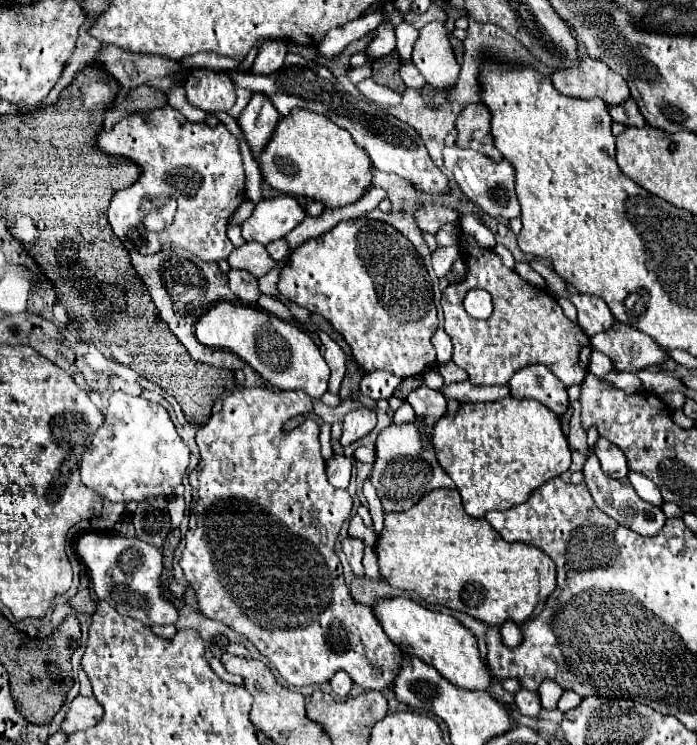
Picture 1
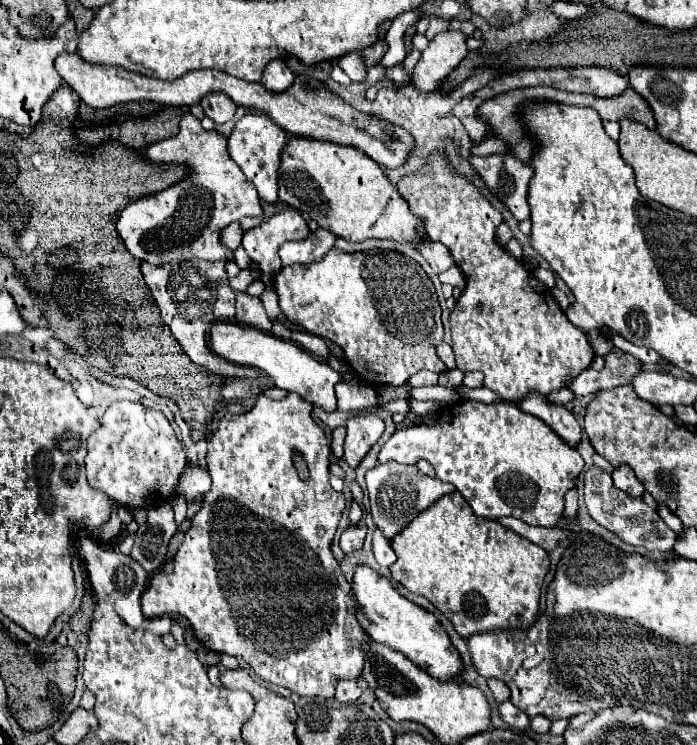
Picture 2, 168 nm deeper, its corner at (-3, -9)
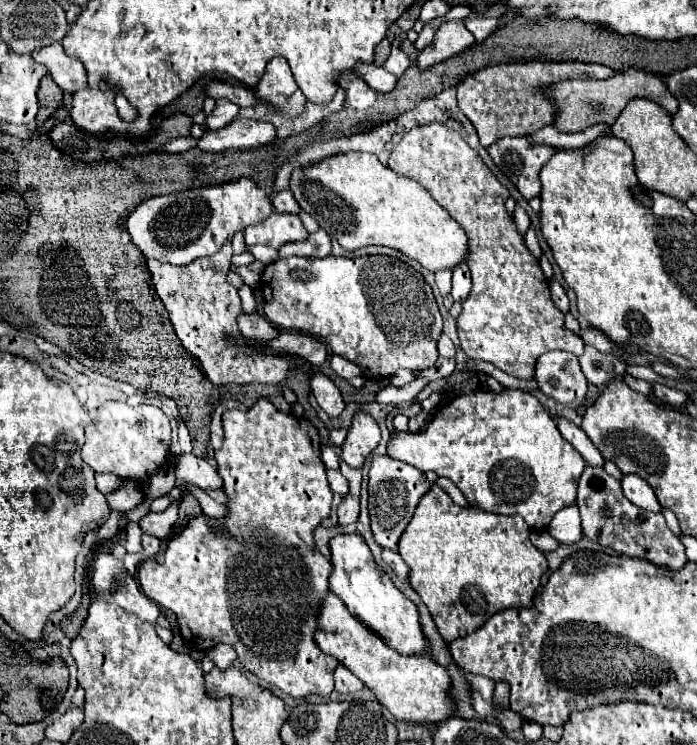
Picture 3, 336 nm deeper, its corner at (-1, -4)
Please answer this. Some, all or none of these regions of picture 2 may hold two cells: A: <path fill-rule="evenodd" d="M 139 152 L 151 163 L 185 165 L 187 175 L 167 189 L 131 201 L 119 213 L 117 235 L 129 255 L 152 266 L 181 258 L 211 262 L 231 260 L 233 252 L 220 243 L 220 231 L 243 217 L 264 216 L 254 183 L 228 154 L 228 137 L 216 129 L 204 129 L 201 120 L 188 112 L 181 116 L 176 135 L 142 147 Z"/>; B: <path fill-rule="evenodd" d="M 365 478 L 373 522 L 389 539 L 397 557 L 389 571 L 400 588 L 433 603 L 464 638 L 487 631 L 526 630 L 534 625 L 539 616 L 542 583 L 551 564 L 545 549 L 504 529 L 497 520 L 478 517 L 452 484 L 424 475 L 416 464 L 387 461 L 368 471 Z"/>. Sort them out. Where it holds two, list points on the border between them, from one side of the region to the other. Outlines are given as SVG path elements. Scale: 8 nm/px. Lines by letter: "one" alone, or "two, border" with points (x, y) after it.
A: one
B: two, border (454, 489), (451, 493), (440, 496), (430, 506), (422, 510), (389, 540)

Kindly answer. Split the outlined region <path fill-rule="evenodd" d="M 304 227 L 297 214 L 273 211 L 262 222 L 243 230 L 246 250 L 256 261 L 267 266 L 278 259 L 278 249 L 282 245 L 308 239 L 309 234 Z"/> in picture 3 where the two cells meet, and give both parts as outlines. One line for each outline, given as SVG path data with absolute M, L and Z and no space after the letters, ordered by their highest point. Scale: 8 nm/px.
M273 211L262 222L247 226L243 235L246 245L261 244L280 249L286 243L308 239L309 234L304 227L297 214Z
M261 244L246 245L246 250L247 252L250 252L252 256L254 256L256 261L259 261L265 266L275 262L279 257L278 249Z

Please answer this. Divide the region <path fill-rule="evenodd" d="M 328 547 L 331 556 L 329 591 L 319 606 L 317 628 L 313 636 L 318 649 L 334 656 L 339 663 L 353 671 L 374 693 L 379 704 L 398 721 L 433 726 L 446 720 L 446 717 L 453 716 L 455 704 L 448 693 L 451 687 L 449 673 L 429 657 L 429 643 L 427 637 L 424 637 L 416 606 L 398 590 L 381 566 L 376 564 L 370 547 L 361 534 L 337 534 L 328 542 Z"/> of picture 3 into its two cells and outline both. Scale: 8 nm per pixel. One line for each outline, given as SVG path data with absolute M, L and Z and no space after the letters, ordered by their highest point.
M356 532L337 534L328 542L328 547L331 556L329 591L337 594L347 610L374 631L390 649L397 650L402 655L429 656L429 643L427 637L424 637L416 606L398 590L381 566L376 564L362 535Z
M328 591L319 606L314 642L318 649L337 658L348 670L372 691L382 707L385 707L398 721L416 725L435 723L454 715L455 704L449 697L450 676L446 668L434 662L429 656L402 655L390 649L368 626L355 618L342 599Z

